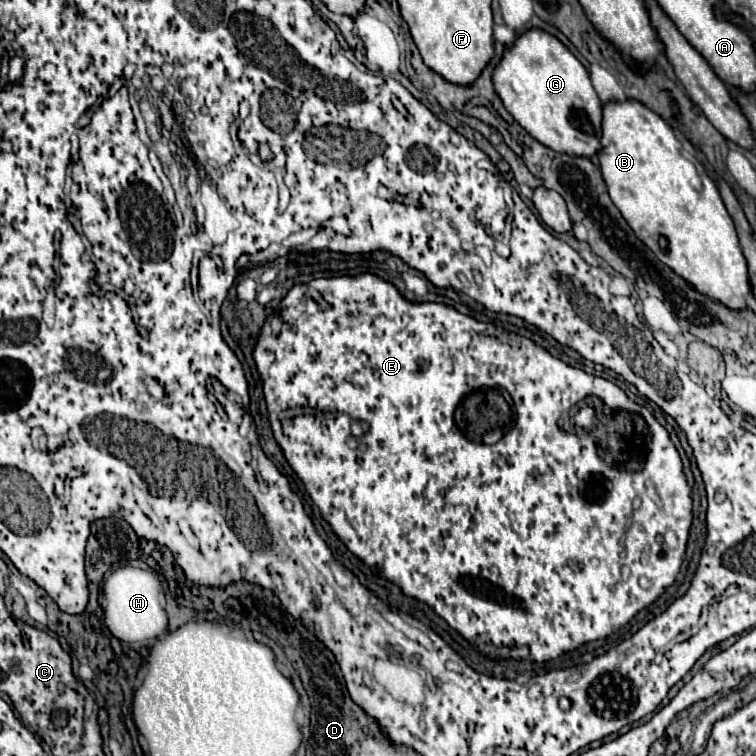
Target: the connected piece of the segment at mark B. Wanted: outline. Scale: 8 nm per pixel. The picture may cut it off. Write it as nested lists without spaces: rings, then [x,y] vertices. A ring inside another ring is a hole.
[[[610,101],[602,105],[602,147],[598,151],[600,171],[610,199],[620,209],[636,237],[674,273],[684,277],[700,293],[730,309],[746,309],[744,297],[752,293],[748,267],[742,255],[734,223],[722,203],[718,187],[704,165],[678,141],[672,127],[640,101]]]

